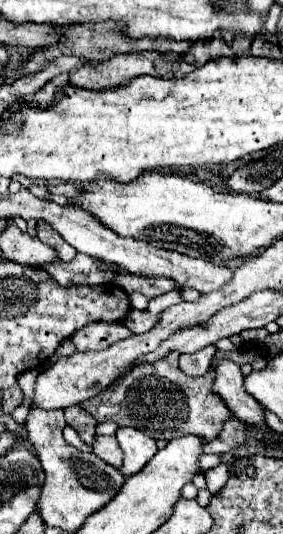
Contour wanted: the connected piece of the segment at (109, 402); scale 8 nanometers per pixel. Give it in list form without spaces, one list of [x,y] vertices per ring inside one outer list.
[[[167,356],[159,364],[141,364],[127,378],[119,380],[115,388],[105,388],[103,394],[83,402],[81,406],[101,424],[105,420],[115,422],[119,428],[131,426],[151,436],[153,440],[173,440],[185,434],[199,436],[209,442],[219,434],[225,420],[231,420],[223,400],[211,392],[215,372],[207,372],[203,378],[191,378],[177,366],[179,356]]]

